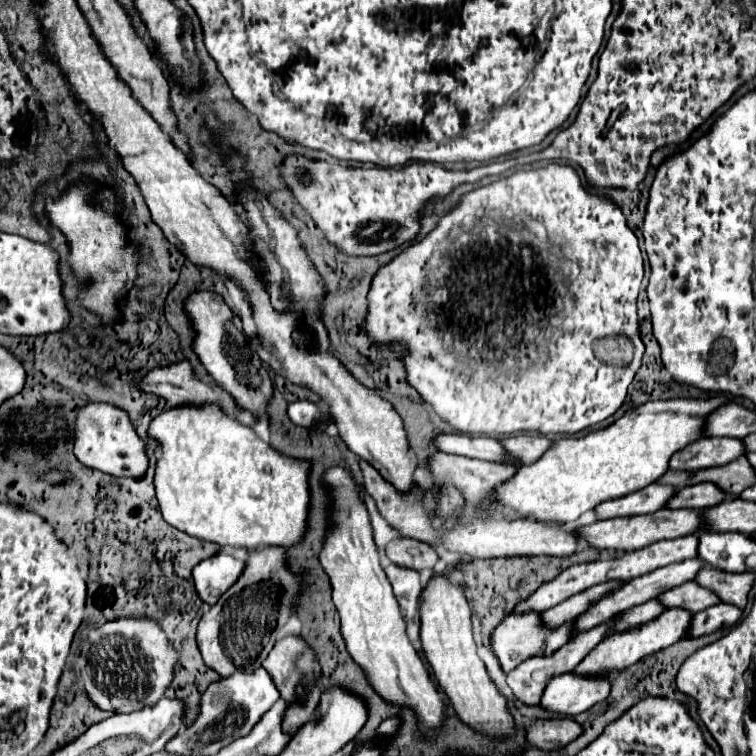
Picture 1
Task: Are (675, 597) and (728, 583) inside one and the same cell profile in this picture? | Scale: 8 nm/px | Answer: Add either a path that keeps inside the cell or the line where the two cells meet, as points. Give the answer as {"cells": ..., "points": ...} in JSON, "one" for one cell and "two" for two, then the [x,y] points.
{"cells":"two","points":[[693,581],[693,583],[699,584],[700,586],[707,588],[708,590],[710,590],[710,592],[714,592],[714,594],[721,601]]}

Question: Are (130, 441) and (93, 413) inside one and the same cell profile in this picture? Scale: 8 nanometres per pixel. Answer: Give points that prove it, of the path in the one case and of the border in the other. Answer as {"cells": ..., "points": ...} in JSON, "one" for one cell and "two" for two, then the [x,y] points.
{"cells":"one","points":[[126,435]]}

